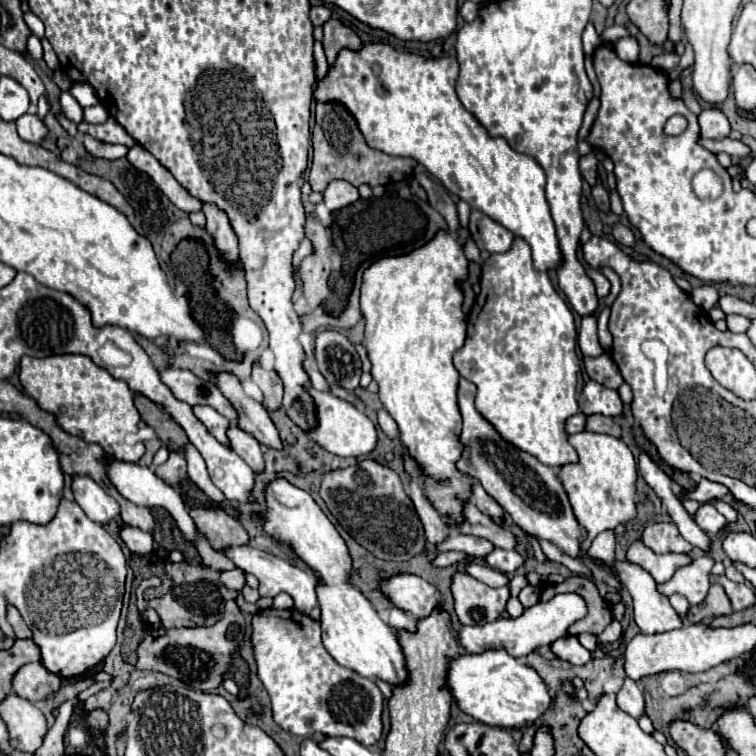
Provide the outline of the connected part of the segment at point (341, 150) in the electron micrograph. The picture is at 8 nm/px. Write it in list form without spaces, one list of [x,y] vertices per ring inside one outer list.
[[[316,104],[316,124],[312,130],[312,146],[314,146],[314,158],[310,168],[310,186],[316,192],[324,192],[328,182],[344,178],[346,182],[360,186],[380,186],[380,184],[394,184],[396,178],[404,180],[412,176],[416,160],[412,158],[396,158],[388,156],[384,152],[372,150],[366,140],[362,138],[356,120],[348,114],[348,110],[340,104]]]

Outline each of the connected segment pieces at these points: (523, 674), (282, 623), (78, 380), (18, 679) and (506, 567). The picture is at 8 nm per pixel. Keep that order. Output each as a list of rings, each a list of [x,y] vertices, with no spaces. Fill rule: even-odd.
[[[482,652],[462,654],[448,660],[446,690],[452,692],[456,706],[478,722],[512,728],[518,724],[530,724],[542,716],[550,706],[550,694],[542,678],[526,666],[520,658],[508,656],[508,652]]]
[[[268,608],[252,618],[252,636],[250,642],[254,646],[254,658],[258,666],[258,678],[266,686],[272,700],[274,722],[282,726],[286,732],[298,736],[312,736],[312,732],[320,732],[324,736],[346,736],[364,746],[374,746],[382,736],[382,692],[378,686],[358,676],[356,672],[340,666],[324,648],[320,636],[320,622],[308,618],[302,612],[292,610],[276,610]]]
[[[62,354],[42,360],[24,356],[20,360],[18,378],[24,392],[30,398],[34,398],[36,404],[44,408],[44,412],[52,412],[60,428],[64,428],[64,432],[100,444],[104,452],[112,458],[139,462],[140,456],[144,454],[144,444],[126,442],[130,434],[138,432],[138,422],[140,422],[140,414],[134,406],[132,392],[126,382],[112,378],[104,368],[96,366],[90,356]],[[70,410],[74,410],[74,416],[70,416]]]
[[[40,662],[24,664],[24,668],[20,668],[16,676],[12,676],[12,688],[20,698],[36,702],[46,698],[50,692],[58,690],[60,678],[48,672]]]
[[[494,548],[484,560],[490,568],[500,570],[504,574],[512,574],[518,568],[522,568],[522,564],[524,564],[524,558],[518,552],[508,552],[504,548]]]

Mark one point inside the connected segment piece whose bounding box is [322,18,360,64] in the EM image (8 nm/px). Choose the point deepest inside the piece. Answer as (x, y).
(336, 35)

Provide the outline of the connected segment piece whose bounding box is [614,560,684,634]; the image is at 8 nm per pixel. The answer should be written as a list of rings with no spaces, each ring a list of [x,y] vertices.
[[[628,560],[614,562],[616,578],[626,586],[634,600],[634,622],[644,634],[670,632],[682,626],[682,618],[672,608],[666,596],[656,592],[654,578]]]

